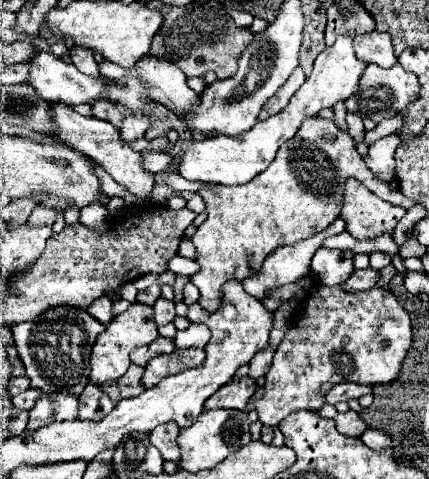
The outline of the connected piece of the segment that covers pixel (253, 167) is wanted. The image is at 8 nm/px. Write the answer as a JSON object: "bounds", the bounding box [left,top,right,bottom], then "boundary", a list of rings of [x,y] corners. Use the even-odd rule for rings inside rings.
{"bounds":[178,36,366,186],"boundary":[[[340,36],[334,46],[328,46],[322,54],[318,54],[318,58],[314,60],[312,74],[306,78],[306,82],[298,88],[298,92],[290,98],[288,106],[280,114],[258,120],[254,128],[242,132],[242,136],[214,136],[202,142],[192,142],[178,164],[180,176],[186,180],[224,186],[240,186],[250,182],[256,174],[264,172],[270,166],[278,148],[296,134],[304,118],[316,116],[322,108],[332,108],[336,102],[350,98],[358,90],[358,80],[364,68],[366,64],[358,60],[352,52],[352,38]]]}

